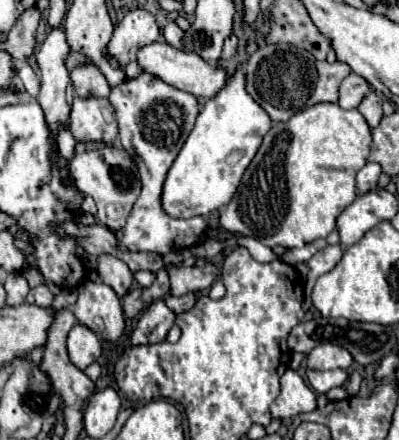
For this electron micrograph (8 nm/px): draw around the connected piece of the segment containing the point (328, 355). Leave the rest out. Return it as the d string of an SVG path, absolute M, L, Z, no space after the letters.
M318 345L308 355L308 369L324 371L324 369L350 369L354 363L352 355L340 345Z

